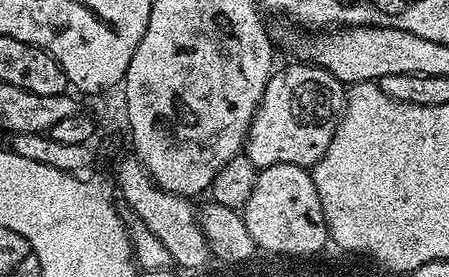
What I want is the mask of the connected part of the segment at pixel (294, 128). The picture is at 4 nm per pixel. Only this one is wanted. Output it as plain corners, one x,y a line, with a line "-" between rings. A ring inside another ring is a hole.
292,61
289,67
273,70
271,77
268,78
268,84
264,90
264,96
262,101
258,105
256,115
252,118
252,127
248,131
248,139
244,143
243,154
250,157
250,161
257,167
269,167
270,165
278,165
279,163
285,163
286,165
298,165
305,169
311,169
315,167
316,162
321,159
326,153
326,149
330,149
330,141
334,137
336,127
340,124
340,118
344,115
344,104
346,102
346,87
345,84
339,83
334,76
330,74
326,69
316,66
314,63
307,61

